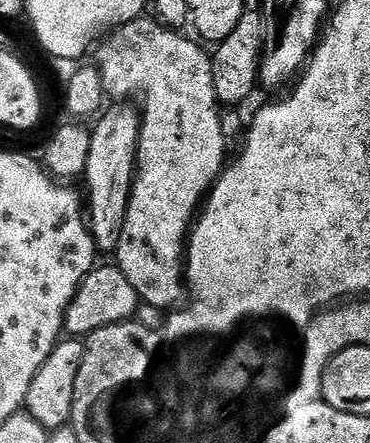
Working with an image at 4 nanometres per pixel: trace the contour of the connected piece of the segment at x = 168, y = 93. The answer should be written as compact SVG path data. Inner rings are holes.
M147 19L130 20L128 24L114 29L98 45L99 53L94 63L108 97L131 98L135 95L143 99L135 183L131 185L127 213L113 253L114 263L121 274L129 278L129 286L133 286L144 305L174 309L180 303L179 295L185 292L185 249L191 225L207 193L224 170L229 141L221 128L221 105L215 93L212 53L198 39L182 36L182 31L168 28L158 19Z

